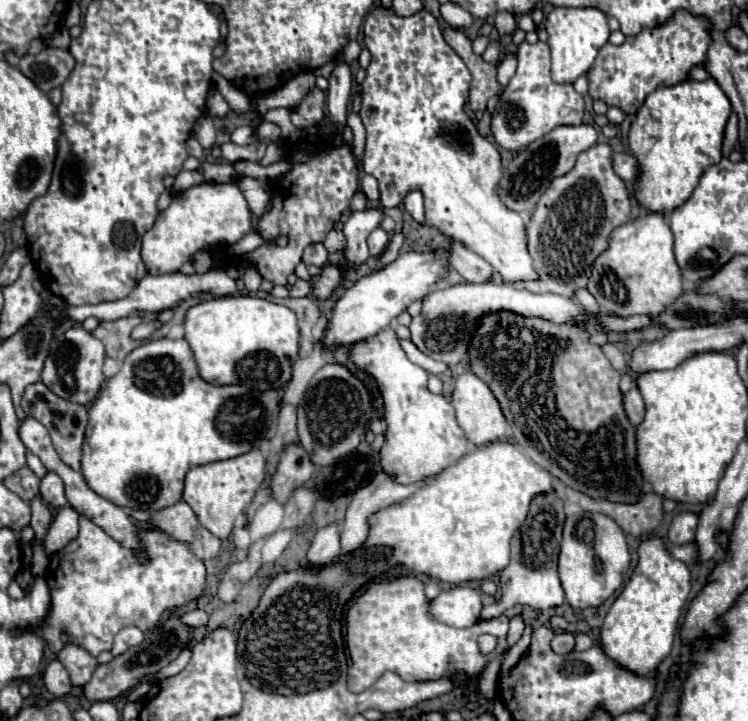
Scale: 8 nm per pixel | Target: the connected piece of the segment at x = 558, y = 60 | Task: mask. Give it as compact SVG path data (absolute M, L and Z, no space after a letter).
M552 8L546 16L548 46L552 50L552 80L572 84L580 78L598 56L598 50L608 42L610 28L606 14L598 8Z

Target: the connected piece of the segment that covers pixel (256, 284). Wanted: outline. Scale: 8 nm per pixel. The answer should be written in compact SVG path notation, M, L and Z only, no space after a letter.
M248 268L244 274L244 286L250 294L256 294L260 288L260 274L254 268Z

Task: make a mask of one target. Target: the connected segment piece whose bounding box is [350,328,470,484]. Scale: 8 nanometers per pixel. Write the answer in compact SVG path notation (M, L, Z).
M392 328L378 332L370 340L352 344L350 356L358 368L376 378L384 396L384 420L388 424L386 442L380 448L380 464L384 472L392 472L400 484L430 480L446 466L456 464L470 450L460 426L456 424L452 404L448 404L442 396L428 392L428 374L406 358Z

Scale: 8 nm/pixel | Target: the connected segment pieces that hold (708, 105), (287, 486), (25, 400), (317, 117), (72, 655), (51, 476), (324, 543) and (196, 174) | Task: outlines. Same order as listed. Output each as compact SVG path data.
M708 78L704 82L686 80L676 86L656 88L652 94L648 94L642 108L636 112L636 118L628 134L628 146L632 154L636 156L636 160L640 160L640 180L636 180L634 184L634 198L638 200L644 212L670 214L690 198L692 190L698 184L700 174L708 166L718 164L722 158L720 154L722 136L724 136L724 126L730 112L732 112L730 100L714 78Z
M300 444L286 446L278 464L278 470L272 476L272 500L286 504L292 492L310 480L314 464L310 462L306 450Z
M42 382L30 384L22 396L22 410L36 418L38 422L42 422L46 426L46 430L52 436L52 444L60 456L60 460L64 460L64 464L68 464L72 470L80 470L80 460L82 460L82 442L84 442L84 430L88 424L88 412L82 404L72 404L60 396L56 396L54 392L50 392Z
M312 90L300 106L292 108L292 124L296 128L310 128L318 124L324 116L324 92L322 90Z
M72 642L64 644L64 648L58 652L58 660L68 670L74 686L84 686L92 678L92 672L98 666L98 662L92 654L88 654L84 648L80 648Z
M46 472L40 484L40 496L46 504L50 506L64 506L66 496L64 496L64 482L56 472Z
M330 524L320 528L314 536L314 542L306 554L308 564L316 564L316 568L324 568L332 564L340 556L340 528L338 524Z
M182 170L178 176L176 176L176 182L174 182L174 190L176 192L184 192L188 190L190 186L196 186L196 184L202 184L204 182L204 174L200 170Z

